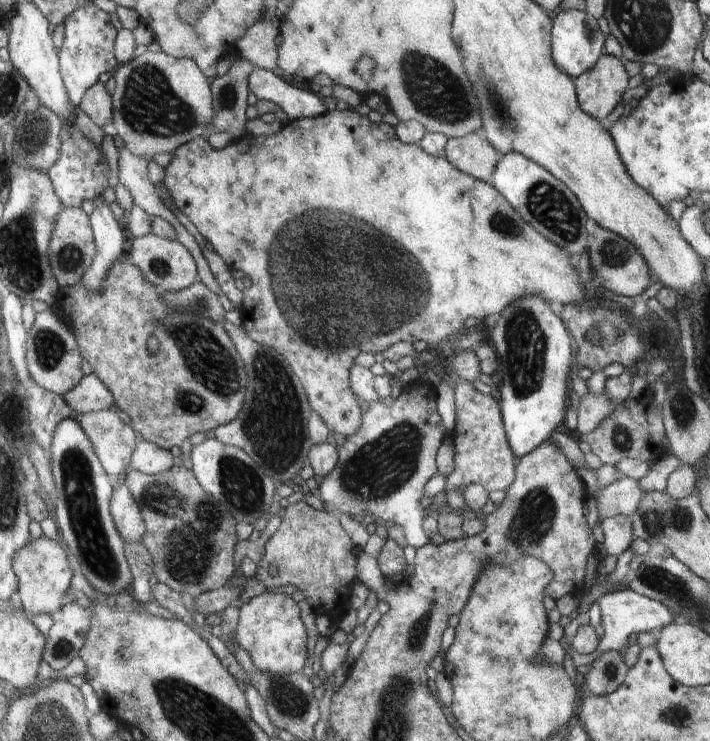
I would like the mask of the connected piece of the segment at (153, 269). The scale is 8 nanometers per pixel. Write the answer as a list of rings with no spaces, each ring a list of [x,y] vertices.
[[[153,233],[134,238],[129,258],[132,264],[142,272],[144,279],[164,293],[188,289],[188,286],[196,280],[195,256],[178,239],[162,238]]]

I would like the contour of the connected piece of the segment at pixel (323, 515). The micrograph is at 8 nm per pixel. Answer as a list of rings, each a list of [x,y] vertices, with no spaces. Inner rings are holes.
[[[305,502],[287,506],[286,516],[278,530],[268,538],[264,545],[264,556],[257,565],[256,578],[268,590],[276,590],[288,584],[294,584],[298,590],[304,591],[305,601],[316,612],[340,616],[348,608],[350,588],[354,586],[356,578],[356,554],[354,546],[344,532],[342,524],[334,520],[334,516],[322,510],[314,510]],[[278,566],[278,574],[270,576],[268,568]]]

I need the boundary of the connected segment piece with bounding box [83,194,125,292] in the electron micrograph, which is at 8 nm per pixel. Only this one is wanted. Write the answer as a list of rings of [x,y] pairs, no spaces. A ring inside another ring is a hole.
[[[102,198],[92,200],[94,210],[89,216],[89,222],[95,241],[95,261],[92,262],[86,277],[83,279],[92,292],[100,292],[108,270],[121,260],[124,251],[124,234],[122,223],[117,222],[107,202]]]

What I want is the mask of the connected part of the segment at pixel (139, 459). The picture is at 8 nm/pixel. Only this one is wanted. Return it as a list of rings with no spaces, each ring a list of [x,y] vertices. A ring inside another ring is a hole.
[[[140,441],[135,447],[130,468],[146,475],[167,472],[174,465],[171,452],[149,441]]]

